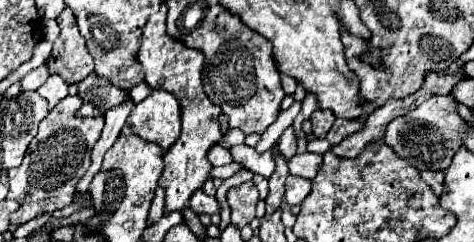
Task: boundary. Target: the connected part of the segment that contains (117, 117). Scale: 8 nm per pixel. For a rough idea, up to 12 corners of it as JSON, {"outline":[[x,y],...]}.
{"outline":[[133,99],[105,113],[101,139],[93,149],[87,173],[95,175],[105,151],[115,143],[125,119],[135,107]]}

